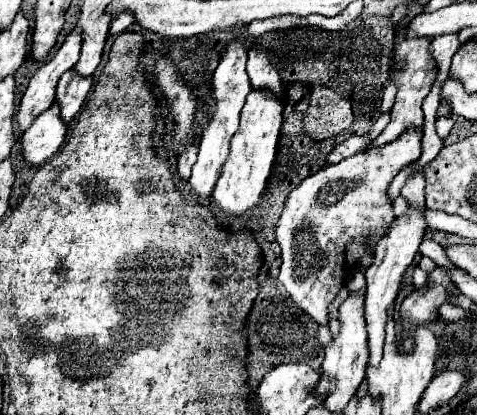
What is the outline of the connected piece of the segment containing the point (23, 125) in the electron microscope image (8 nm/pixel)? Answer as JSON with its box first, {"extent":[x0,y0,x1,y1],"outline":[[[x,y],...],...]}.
{"extent":[17,28,81,134],"outline":[[[75,28],[71,34],[67,34],[63,46],[59,52],[43,64],[29,80],[29,86],[21,98],[19,112],[17,112],[17,122],[19,122],[19,132],[25,134],[31,126],[31,122],[43,114],[53,102],[55,102],[55,86],[57,80],[63,72],[75,66],[79,60],[79,50],[81,50],[81,30]]]}

